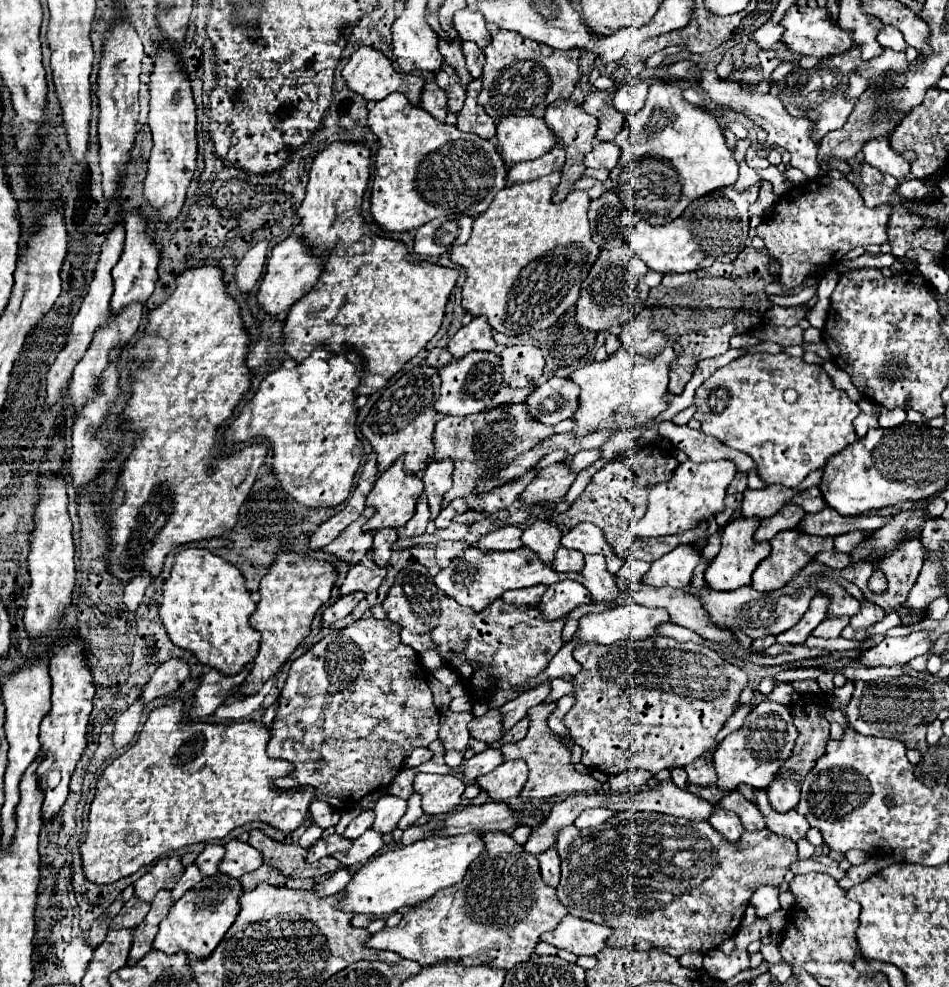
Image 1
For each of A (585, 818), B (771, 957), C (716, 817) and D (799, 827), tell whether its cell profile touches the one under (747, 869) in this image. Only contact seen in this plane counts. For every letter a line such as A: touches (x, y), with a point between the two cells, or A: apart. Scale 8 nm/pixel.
A: touches (593, 826)
B: apart
C: touches (723, 835)
D: touches (781, 835)

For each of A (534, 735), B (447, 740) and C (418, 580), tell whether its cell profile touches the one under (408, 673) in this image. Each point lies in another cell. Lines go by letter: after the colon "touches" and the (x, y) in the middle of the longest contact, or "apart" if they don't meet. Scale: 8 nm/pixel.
A: apart
B: touches (439, 726)
C: touches (409, 646)

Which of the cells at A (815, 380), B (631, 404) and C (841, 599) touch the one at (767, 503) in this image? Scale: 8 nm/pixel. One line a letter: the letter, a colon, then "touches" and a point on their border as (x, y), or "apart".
A: touches (782, 485)
B: apart
C: apart

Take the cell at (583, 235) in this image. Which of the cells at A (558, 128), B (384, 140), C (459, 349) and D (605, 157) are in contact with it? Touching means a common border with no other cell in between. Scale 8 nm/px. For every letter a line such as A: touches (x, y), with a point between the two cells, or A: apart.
A: touches (556, 188)
B: touches (491, 201)
C: touches (486, 319)
D: apart

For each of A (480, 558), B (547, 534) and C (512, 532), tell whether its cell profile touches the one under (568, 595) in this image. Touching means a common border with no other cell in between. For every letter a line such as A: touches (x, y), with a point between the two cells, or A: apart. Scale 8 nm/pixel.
A: touches (564, 580)
B: apart
C: apart

